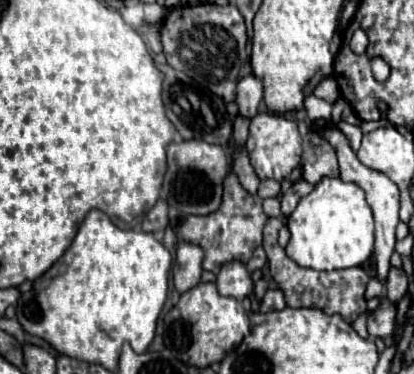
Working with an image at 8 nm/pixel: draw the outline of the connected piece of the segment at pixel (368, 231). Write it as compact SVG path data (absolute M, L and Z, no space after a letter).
M324 177L312 193L300 199L288 217L290 241L286 253L300 267L316 271L334 271L364 265L374 251L374 219L364 199L364 191L354 183Z

